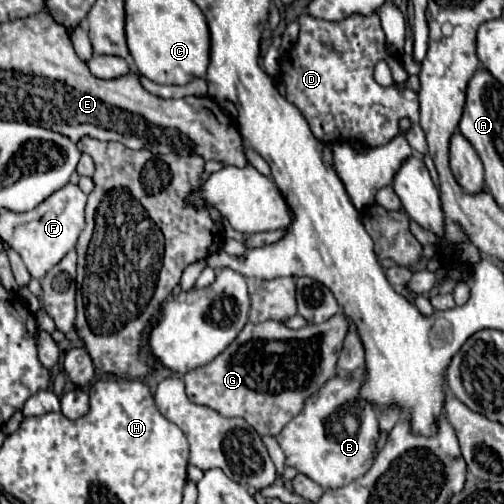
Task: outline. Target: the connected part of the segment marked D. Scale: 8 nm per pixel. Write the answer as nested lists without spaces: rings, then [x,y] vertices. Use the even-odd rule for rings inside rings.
[[[302,14],[300,36],[292,46],[292,50],[288,52],[288,56],[290,62],[282,62],[280,68],[282,80],[286,84],[286,100],[290,100],[294,106],[300,108],[314,136],[320,142],[330,144],[330,142],[358,140],[370,148],[382,146],[400,134],[400,120],[408,118],[412,122],[410,130],[406,132],[408,144],[418,154],[428,152],[426,134],[422,132],[420,126],[418,94],[412,90],[400,90],[398,86],[384,88],[374,80],[374,64],[378,60],[388,62],[396,84],[404,84],[408,78],[408,72],[404,70],[400,58],[392,54],[386,44],[386,34],[382,32],[378,14],[370,16],[352,14],[344,18],[340,24],[330,24],[322,20],[318,22]],[[362,56],[364,60],[356,60]]]

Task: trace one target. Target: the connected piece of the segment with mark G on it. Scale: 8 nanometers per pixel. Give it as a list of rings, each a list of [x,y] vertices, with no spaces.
[[[342,312],[332,316],[328,322],[306,324],[300,330],[290,330],[276,320],[260,324],[248,322],[242,328],[242,332],[234,338],[230,348],[222,352],[222,356],[216,356],[210,364],[184,374],[186,394],[194,404],[208,406],[220,412],[222,416],[244,418],[258,434],[276,436],[302,410],[304,400],[336,374],[336,360],[338,352],[342,350],[346,332],[348,332],[348,316],[344,316]]]

